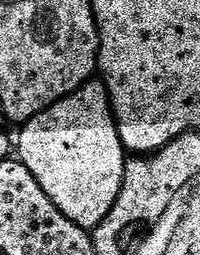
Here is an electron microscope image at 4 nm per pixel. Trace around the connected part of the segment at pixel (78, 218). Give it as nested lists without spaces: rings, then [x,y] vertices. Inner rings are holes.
[[[101,80],[85,82],[76,92],[69,94],[64,100],[53,102],[44,112],[40,112],[32,120],[28,120],[16,134],[16,158],[23,162],[36,176],[36,184],[44,188],[48,200],[60,208],[72,224],[93,231],[112,212],[112,204],[116,204],[116,196],[120,196],[120,188],[124,184],[124,172],[128,161],[128,151],[122,146],[118,135],[118,123],[114,121],[114,111],[110,108],[110,97],[106,84]]]

